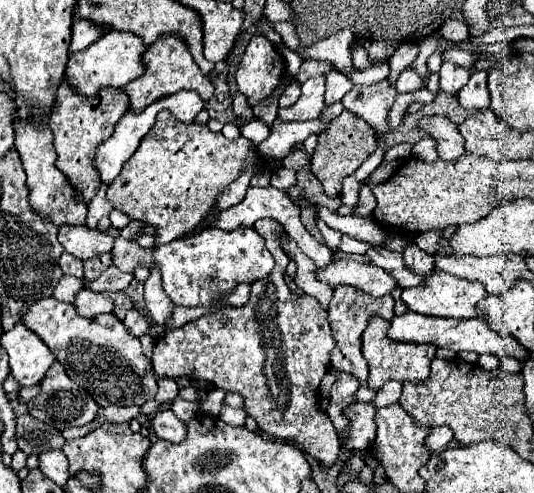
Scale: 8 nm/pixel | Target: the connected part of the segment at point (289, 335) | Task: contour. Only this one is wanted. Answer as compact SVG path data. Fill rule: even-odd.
M264 218L255 223L255 229L265 239L267 249L275 259L271 275L251 285L251 299L247 301L247 305L225 307L217 313L207 313L179 329L171 329L169 333L165 333L153 347L153 369L157 375L197 377L201 381L209 381L211 385L227 393L239 393L243 397L243 409L249 417L257 421L263 433L267 433L273 439L279 439L279 435L283 435L285 441L295 441L297 447L315 457L321 469L327 471L341 453L337 431L331 419L319 411L317 403L319 381L329 371L329 353L335 347L335 339L327 323L327 311L311 295L293 295L287 283L283 281L283 273L289 263L289 257L281 251L277 243L277 235L281 235L283 227L275 219Z

